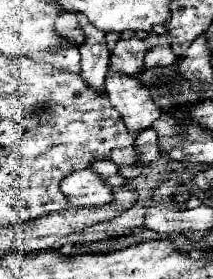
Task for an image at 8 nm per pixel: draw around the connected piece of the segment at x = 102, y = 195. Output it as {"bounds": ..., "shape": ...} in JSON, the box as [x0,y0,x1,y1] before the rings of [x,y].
{"bounds":[60,171,112,207],"shape":[[[72,171],[60,181],[60,191],[66,195],[68,203],[76,207],[96,207],[112,201],[112,187],[104,185],[104,181],[92,171]]]}

